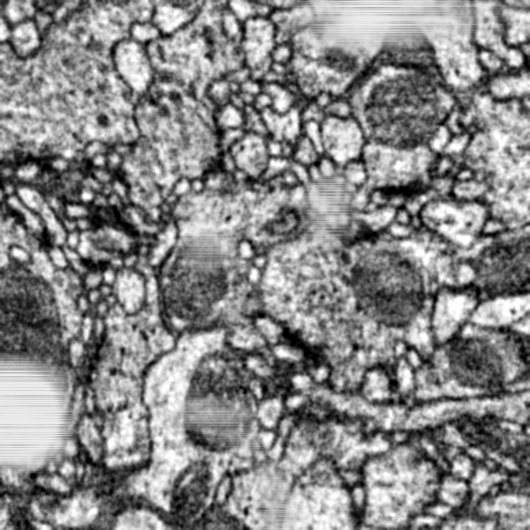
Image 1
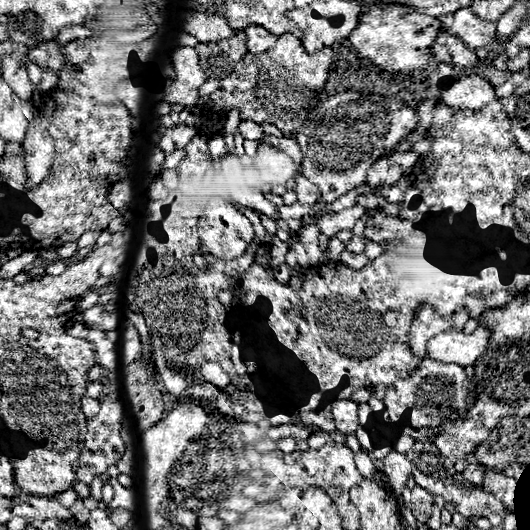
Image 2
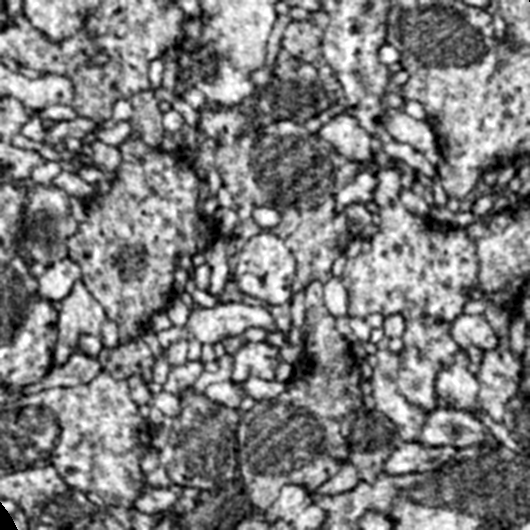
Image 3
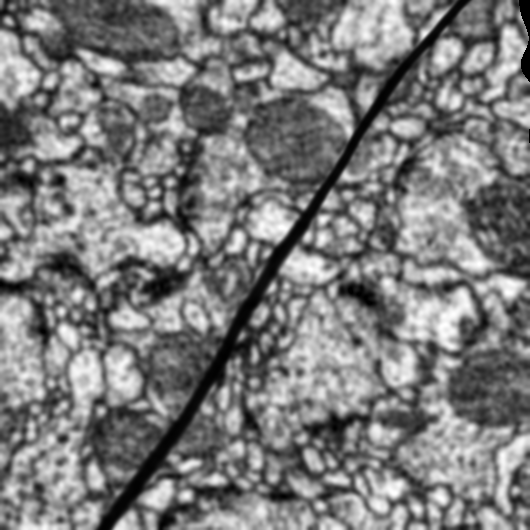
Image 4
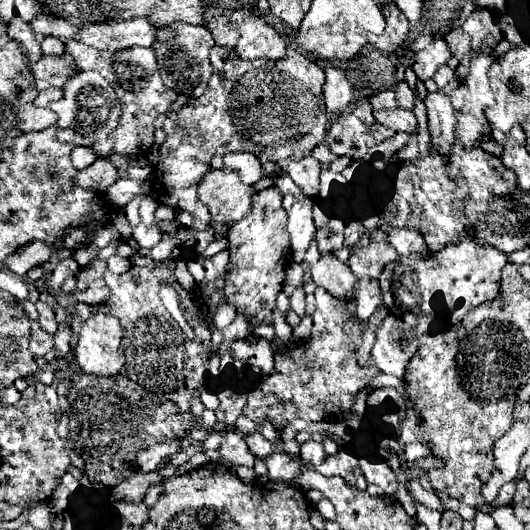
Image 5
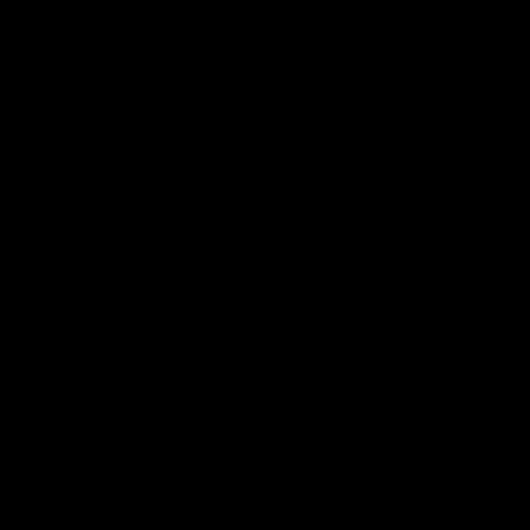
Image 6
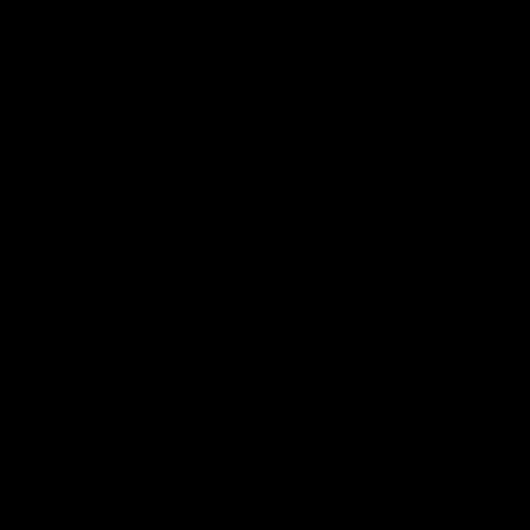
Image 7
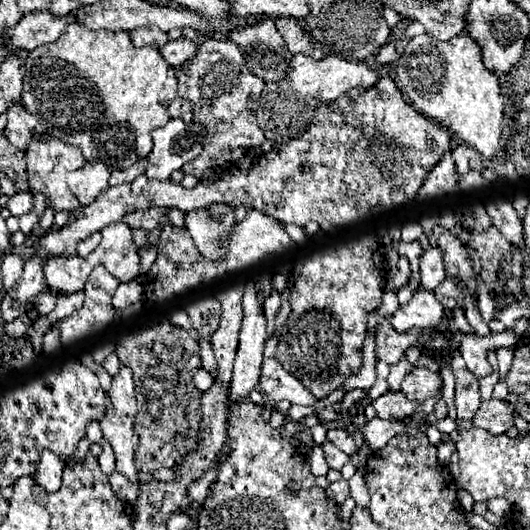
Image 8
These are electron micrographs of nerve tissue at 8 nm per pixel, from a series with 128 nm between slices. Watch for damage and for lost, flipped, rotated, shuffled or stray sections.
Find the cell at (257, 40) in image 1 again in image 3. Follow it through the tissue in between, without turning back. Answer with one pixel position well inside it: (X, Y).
(406, 418)

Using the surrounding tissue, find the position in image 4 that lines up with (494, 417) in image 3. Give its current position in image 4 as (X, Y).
(87, 73)

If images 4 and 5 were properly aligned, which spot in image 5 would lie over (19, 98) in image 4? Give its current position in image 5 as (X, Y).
(2, 77)

